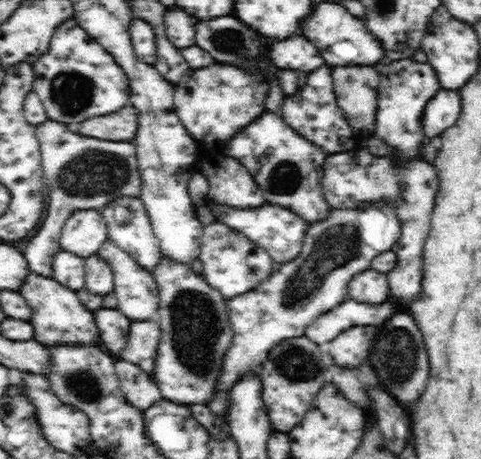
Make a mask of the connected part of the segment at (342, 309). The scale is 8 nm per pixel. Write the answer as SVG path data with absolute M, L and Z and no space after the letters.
M348 298L326 314L316 317L306 328L308 337L321 347L325 347L336 335L353 326L373 326L387 321L394 312L400 312L398 304L385 300L383 303L359 303Z

